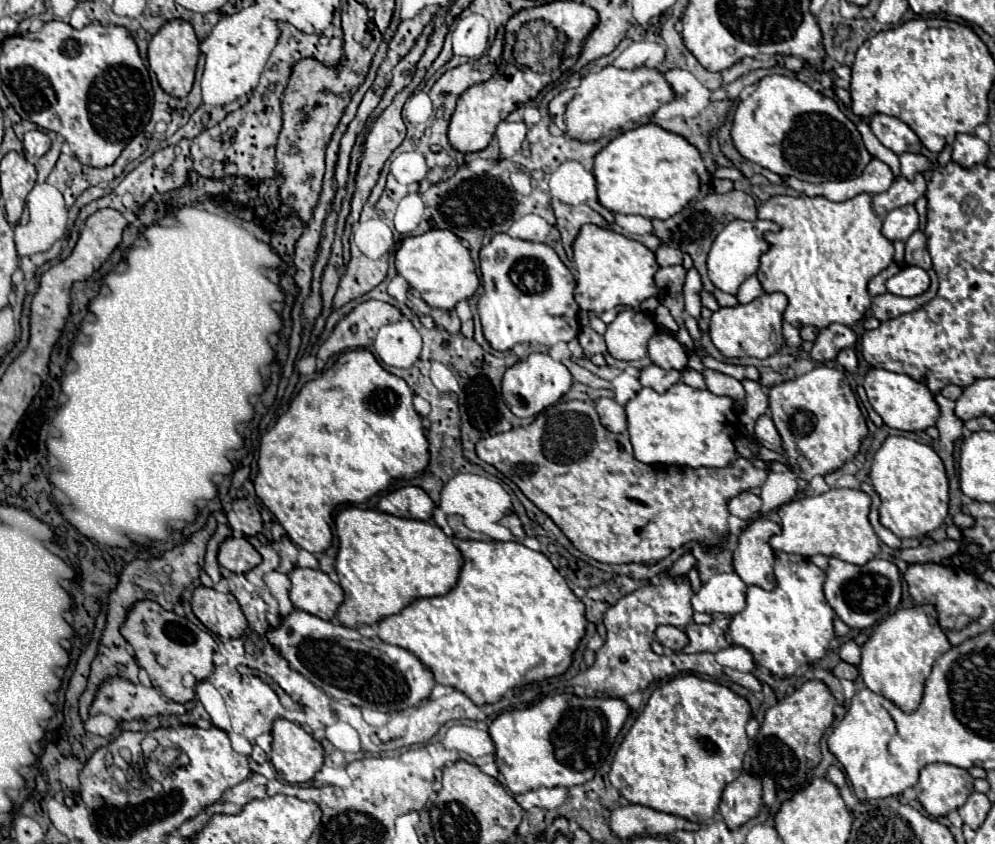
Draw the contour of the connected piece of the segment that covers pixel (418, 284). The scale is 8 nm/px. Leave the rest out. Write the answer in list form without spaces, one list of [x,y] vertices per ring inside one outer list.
[[[430,230],[422,236],[406,238],[396,252],[396,270],[428,306],[440,310],[452,310],[458,302],[468,300],[480,286],[468,248],[464,248],[460,238],[450,230]]]

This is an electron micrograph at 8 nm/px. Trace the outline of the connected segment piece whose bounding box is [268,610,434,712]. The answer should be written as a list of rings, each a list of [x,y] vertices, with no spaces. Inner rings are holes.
[[[302,610],[282,618],[282,626],[270,630],[268,638],[296,672],[304,674],[332,698],[348,700],[358,708],[406,710],[426,700],[434,688],[432,674],[408,650],[382,640],[370,640],[358,630],[336,626]]]

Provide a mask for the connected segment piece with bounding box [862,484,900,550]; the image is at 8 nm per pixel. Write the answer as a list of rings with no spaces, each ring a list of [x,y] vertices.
[[[864,484],[862,486],[862,490],[866,490],[870,496],[872,496],[872,512],[870,512],[870,524],[872,524],[872,528],[874,528],[874,532],[876,532],[876,536],[888,546],[888,548],[892,548],[892,550],[898,550],[900,548],[900,538],[898,536],[894,536],[888,528],[884,528],[880,522],[878,522],[878,506],[880,506],[880,498],[876,496],[876,492],[874,492],[874,488],[872,486],[868,486],[868,484]]]

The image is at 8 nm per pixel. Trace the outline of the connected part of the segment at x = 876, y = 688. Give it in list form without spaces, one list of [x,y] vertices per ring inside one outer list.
[[[914,606],[898,610],[884,618],[862,646],[862,662],[858,672],[862,682],[876,694],[894,702],[902,712],[910,714],[918,708],[924,692],[924,680],[928,678],[934,660],[948,652],[952,646],[938,626],[938,614],[932,606]]]

